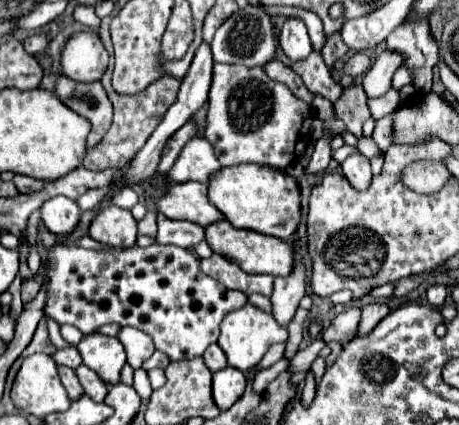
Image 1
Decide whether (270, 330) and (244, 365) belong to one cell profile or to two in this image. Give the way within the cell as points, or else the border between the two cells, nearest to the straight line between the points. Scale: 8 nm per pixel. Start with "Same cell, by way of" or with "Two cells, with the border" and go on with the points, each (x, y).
Same cell, by way of (243, 349)

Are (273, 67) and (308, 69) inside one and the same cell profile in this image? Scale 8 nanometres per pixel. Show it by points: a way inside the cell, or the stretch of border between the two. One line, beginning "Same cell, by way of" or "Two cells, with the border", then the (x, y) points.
Two cells, with the border (275, 59), (291, 66), (312, 94)

